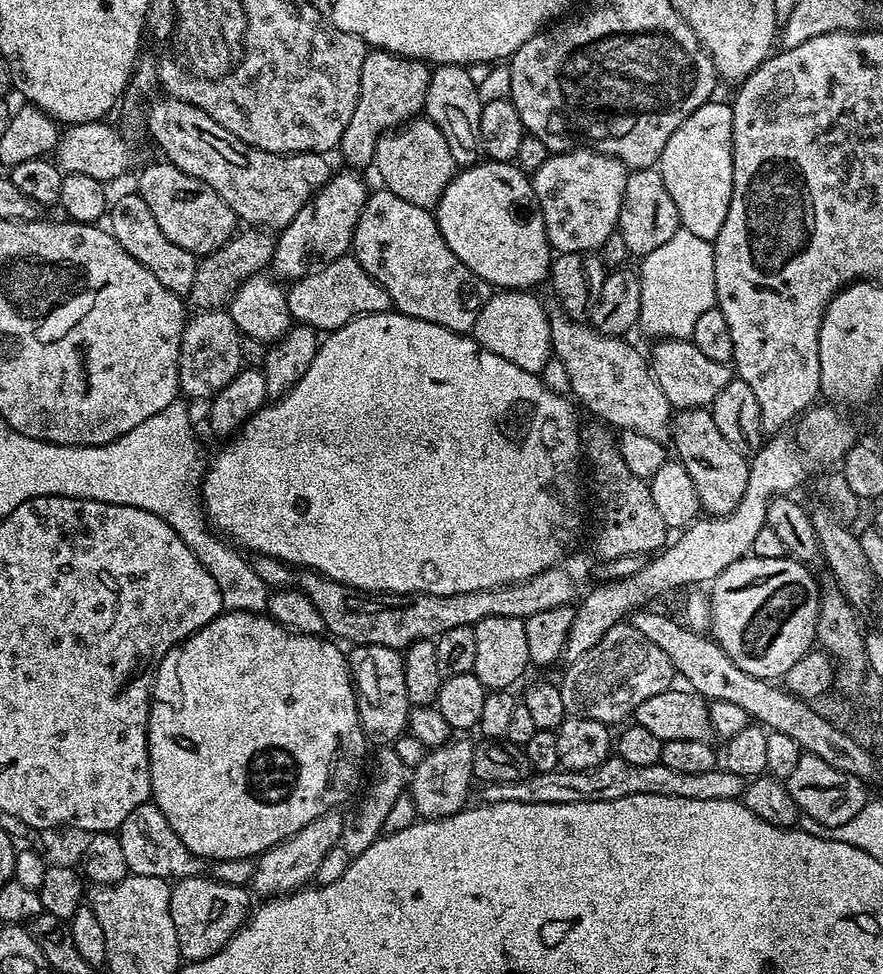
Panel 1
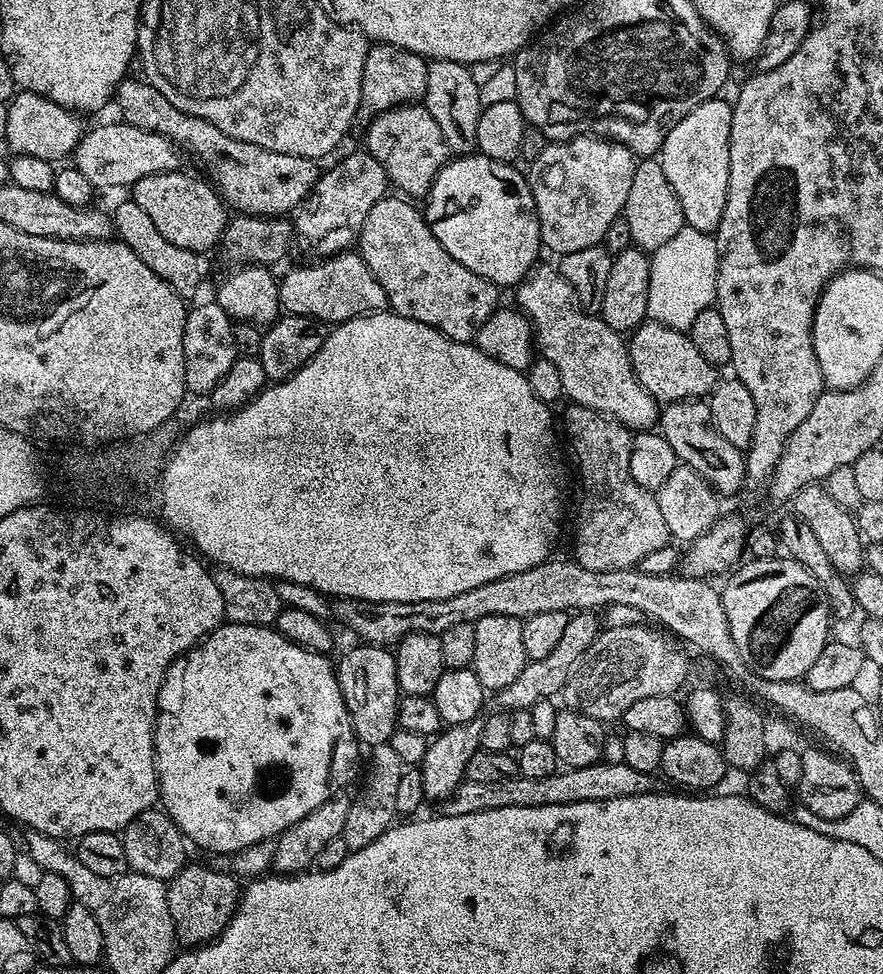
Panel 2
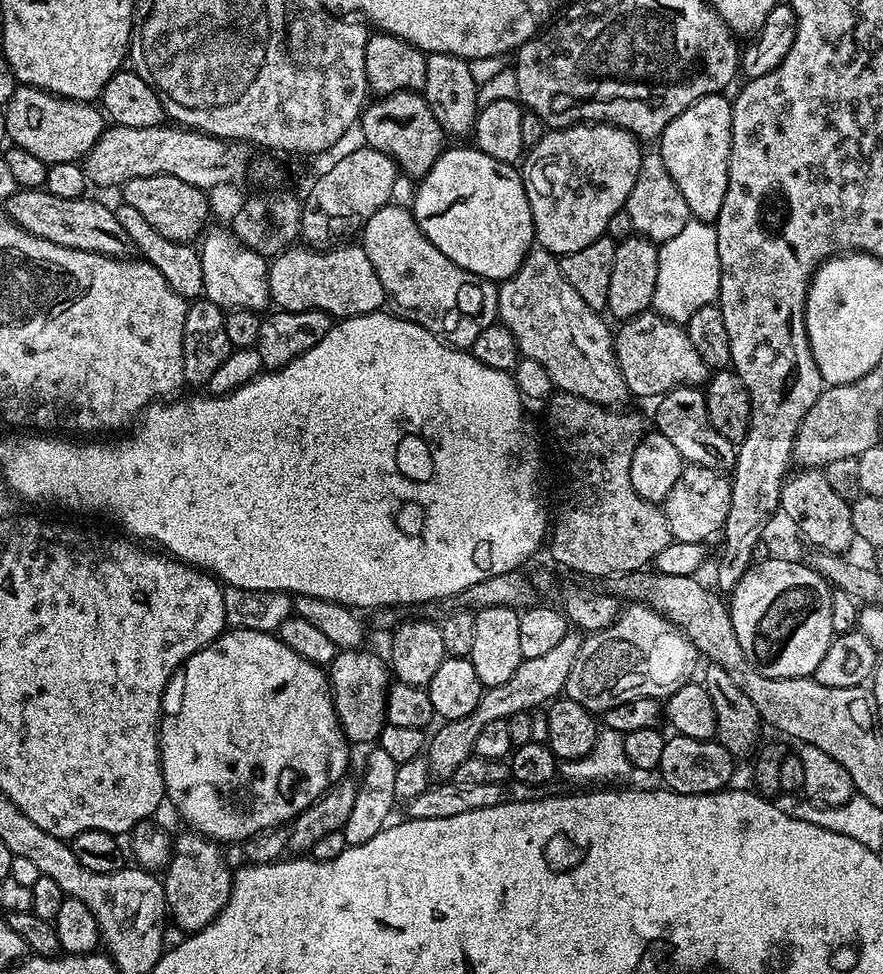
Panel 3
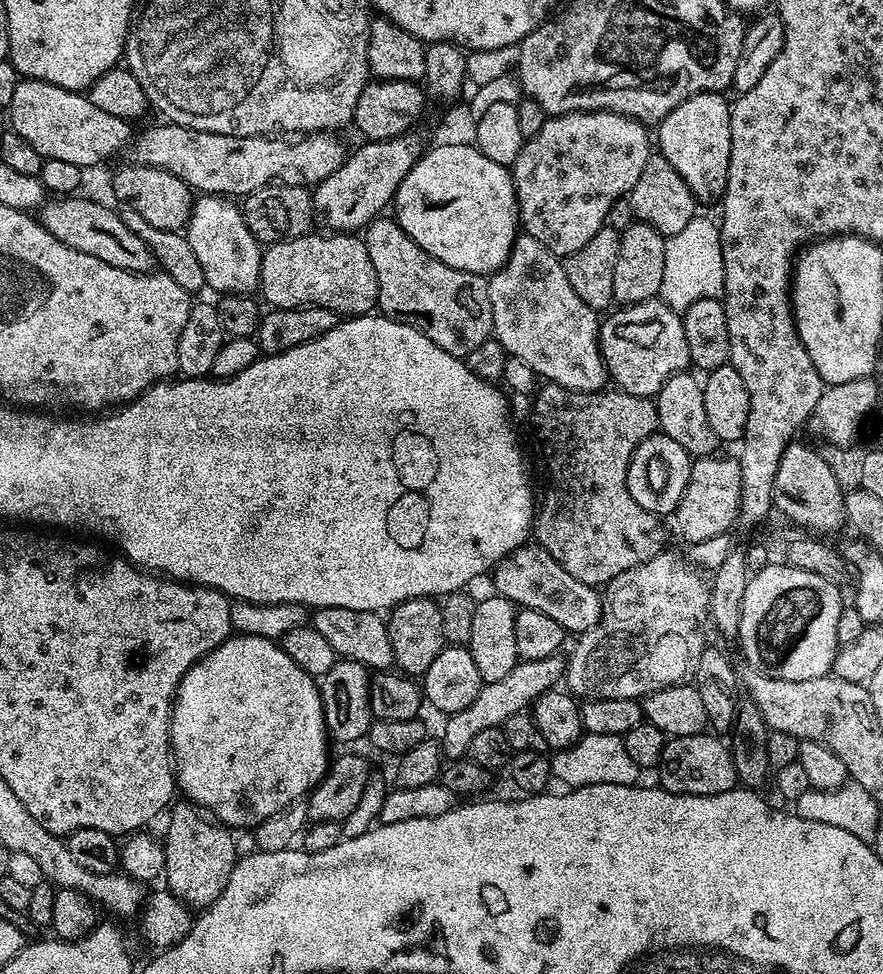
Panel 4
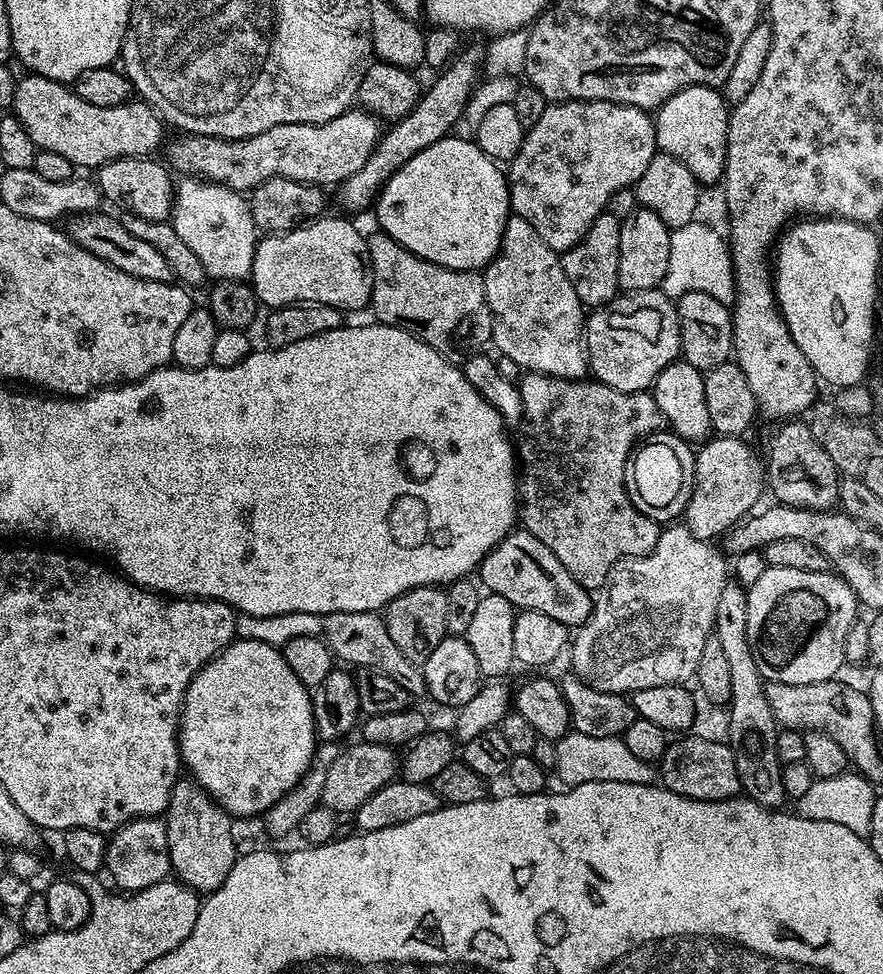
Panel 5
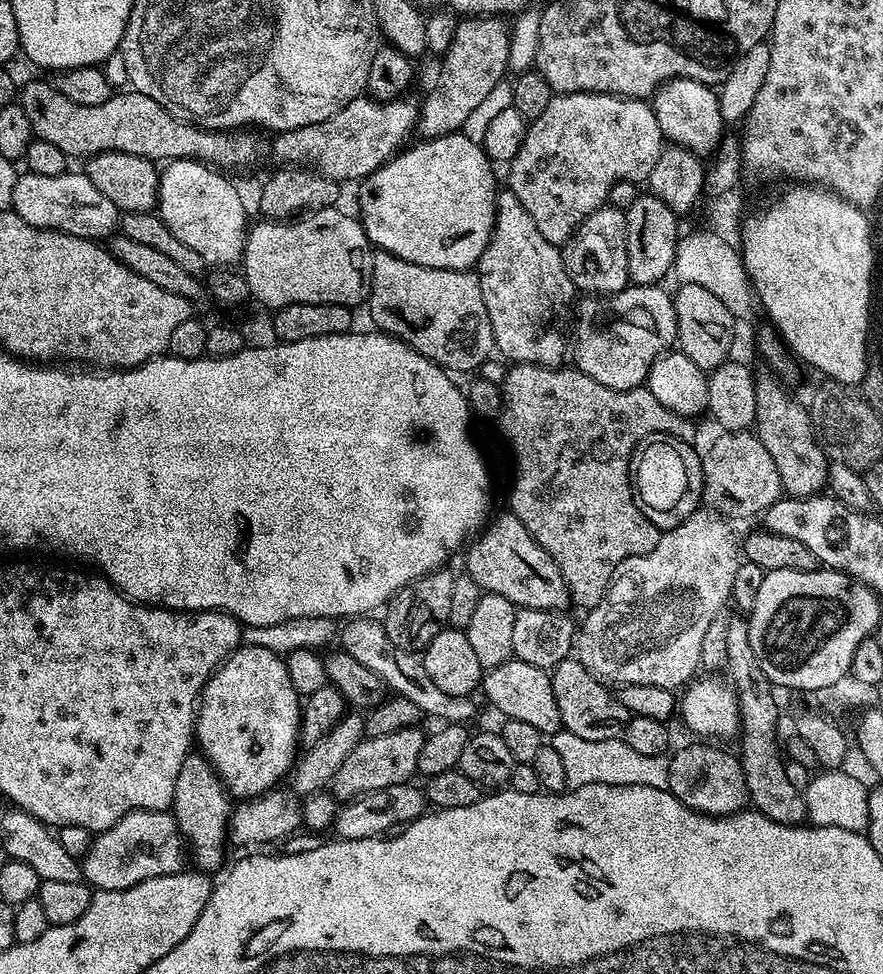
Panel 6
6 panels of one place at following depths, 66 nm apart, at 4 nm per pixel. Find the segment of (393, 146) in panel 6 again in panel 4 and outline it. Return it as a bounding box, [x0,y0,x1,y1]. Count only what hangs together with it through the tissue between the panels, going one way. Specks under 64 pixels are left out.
[130,122,346,198]

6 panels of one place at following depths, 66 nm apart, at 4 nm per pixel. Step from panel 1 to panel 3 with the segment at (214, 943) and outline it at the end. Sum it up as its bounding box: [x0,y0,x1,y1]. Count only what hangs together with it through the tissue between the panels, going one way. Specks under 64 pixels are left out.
[162,830,232,934]

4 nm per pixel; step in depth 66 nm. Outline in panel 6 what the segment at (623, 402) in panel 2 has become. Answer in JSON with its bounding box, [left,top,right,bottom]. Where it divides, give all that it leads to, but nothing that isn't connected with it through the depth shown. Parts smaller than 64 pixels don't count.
[474,190,578,367]

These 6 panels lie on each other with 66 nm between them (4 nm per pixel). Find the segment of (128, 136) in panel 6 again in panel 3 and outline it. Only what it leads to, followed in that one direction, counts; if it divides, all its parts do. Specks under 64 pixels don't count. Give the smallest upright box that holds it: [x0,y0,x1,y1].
[2,84,106,165]

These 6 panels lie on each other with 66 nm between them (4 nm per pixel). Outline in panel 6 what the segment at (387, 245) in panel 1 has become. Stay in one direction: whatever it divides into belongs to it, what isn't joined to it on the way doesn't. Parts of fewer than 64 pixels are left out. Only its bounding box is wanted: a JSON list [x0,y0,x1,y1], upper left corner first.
[367,251,493,373]

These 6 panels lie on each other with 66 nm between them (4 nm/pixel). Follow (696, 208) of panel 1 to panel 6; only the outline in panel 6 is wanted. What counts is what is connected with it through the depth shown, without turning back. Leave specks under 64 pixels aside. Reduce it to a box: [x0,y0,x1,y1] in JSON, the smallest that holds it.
[650,78,726,158]

